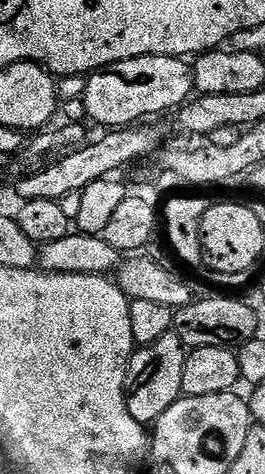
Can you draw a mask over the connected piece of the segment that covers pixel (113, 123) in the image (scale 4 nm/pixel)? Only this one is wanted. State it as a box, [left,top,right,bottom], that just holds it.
[83,56,193,130]

